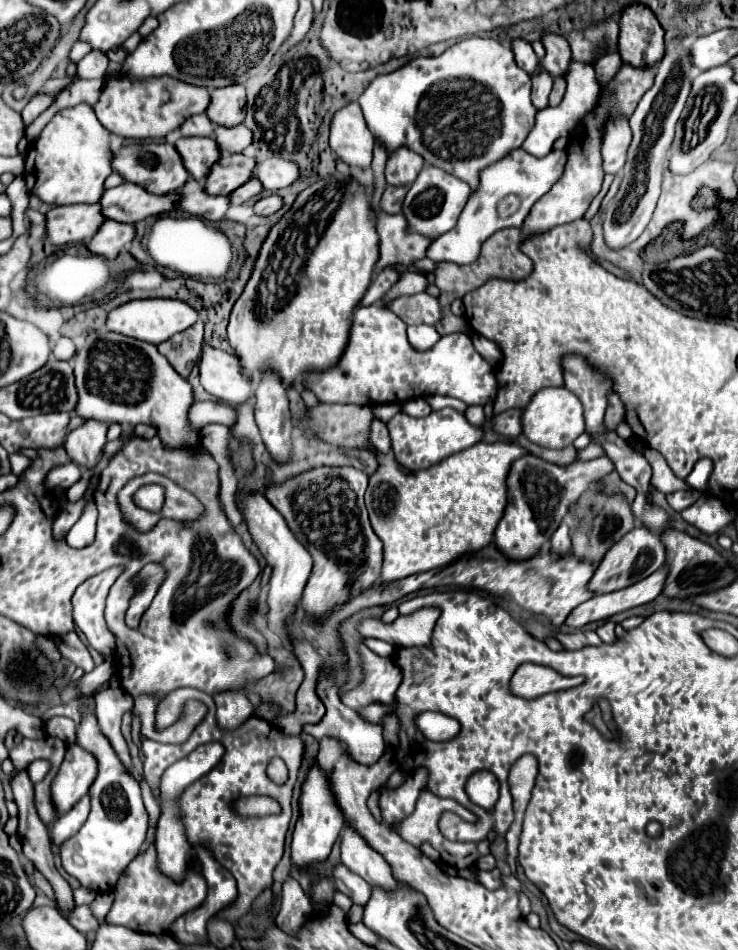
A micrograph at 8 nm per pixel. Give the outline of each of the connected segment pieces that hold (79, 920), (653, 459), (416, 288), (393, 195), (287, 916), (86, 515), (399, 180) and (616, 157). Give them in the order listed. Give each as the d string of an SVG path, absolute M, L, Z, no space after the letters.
M84 905L84 907L74 907L72 911L68 911L66 915L66 921L72 925L72 927L76 927L80 933L88 933L90 929L98 929L98 921L92 917L92 913L90 913L90 907L88 905Z
M650 448L645 449L645 458L652 467L652 478L650 486L653 486L657 491L668 494L677 490L687 491L692 489L683 479L674 475L664 457L657 453L658 451Z
M406 271L401 275L399 281L384 295L388 299L400 295L408 295L408 293L426 292L428 280L426 276L417 271Z
M386 187L384 195L382 195L382 201L380 201L382 211L384 213L390 213L390 215L400 213L406 191L408 191L408 187Z
M286 879L282 885L282 909L276 917L276 925L280 925L280 929L286 933L298 933L298 927L304 919L308 921L310 913L312 905L300 883L296 879Z
M94 499L86 501L84 511L80 515L80 519L74 523L74 527L68 531L66 535L66 543L70 547L86 547L94 541L94 529L96 529L96 503Z
M398 149L388 157L386 183L388 185L412 185L424 167L424 159L410 149Z
M614 115L604 125L604 141L602 141L602 161L604 173L618 173L626 161L626 149L632 141L630 125L624 115Z

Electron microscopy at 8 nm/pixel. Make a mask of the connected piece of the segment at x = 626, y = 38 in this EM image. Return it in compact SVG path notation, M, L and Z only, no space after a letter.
M630 5L620 17L620 57L632 67L656 67L664 57L664 31L652 11Z

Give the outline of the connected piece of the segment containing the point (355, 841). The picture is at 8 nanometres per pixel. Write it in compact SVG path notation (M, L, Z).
M348 823L342 829L340 849L342 863L350 871L364 877L370 885L380 885L384 889L396 887L396 879L392 877L392 869L388 869L388 861L384 861L384 857L380 857L380 853L376 853Z

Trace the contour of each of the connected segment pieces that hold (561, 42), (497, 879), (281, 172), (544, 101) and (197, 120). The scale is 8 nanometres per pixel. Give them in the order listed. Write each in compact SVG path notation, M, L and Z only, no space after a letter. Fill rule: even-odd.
M548 33L542 37L542 43L546 47L546 57L542 59L544 69L548 69L552 77L564 77L568 73L568 65L572 63L572 51L568 41L560 35Z
M500 869L478 871L478 881L480 881L486 889L500 889L500 887L502 887L502 873L500 873Z
M272 157L256 165L256 177L262 181L264 189L278 191L292 185L300 177L300 167L294 161Z
M542 71L538 75L532 77L532 105L540 111L544 107L548 107L548 95L552 89L552 77Z
M206 113L186 119L180 127L182 137L214 137L214 123L208 121Z

